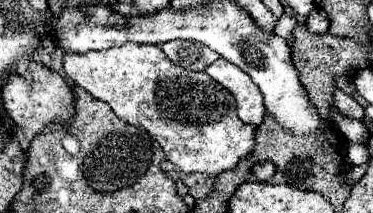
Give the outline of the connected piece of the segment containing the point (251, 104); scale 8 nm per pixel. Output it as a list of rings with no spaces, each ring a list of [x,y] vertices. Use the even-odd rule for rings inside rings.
[[[217,59],[211,63],[205,73],[221,83],[237,101],[237,115],[241,121],[249,125],[261,125],[265,107],[261,99],[261,91],[257,91],[255,83],[245,75],[237,65],[229,63],[227,59]]]

